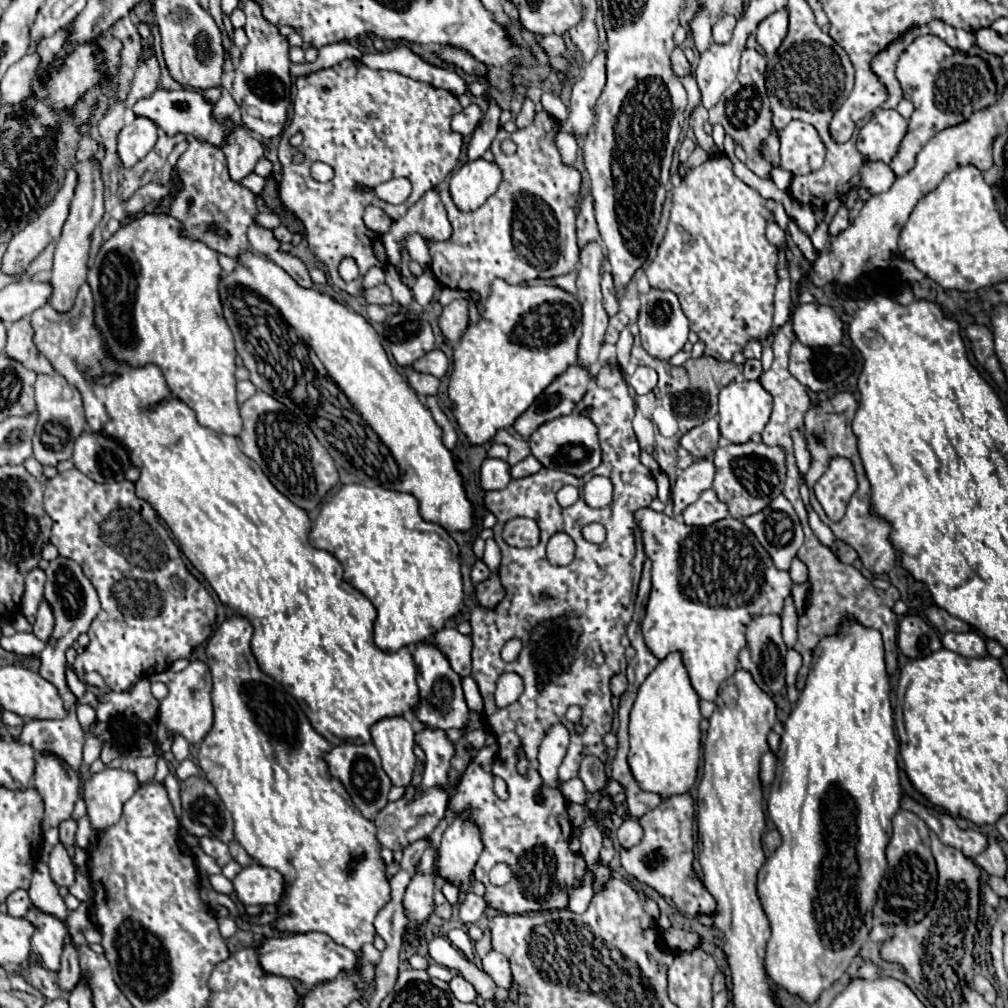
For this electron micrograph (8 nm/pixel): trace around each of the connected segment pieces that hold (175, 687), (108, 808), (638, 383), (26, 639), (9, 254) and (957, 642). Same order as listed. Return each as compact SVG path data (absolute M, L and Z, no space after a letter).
M193 662L187 670L173 674L165 670L159 674L159 680L167 684L169 694L160 702L159 716L157 716L156 739L163 752L170 751L173 739L183 736L191 744L199 744L203 736L211 730L213 724L213 704L211 704L211 674L203 662Z
M105 768L91 774L85 782L83 800L93 830L105 830L121 816L123 804L135 794L139 784L133 784L133 774L123 774L117 768Z
M639 366L635 370L635 374L629 378L629 384L635 388L637 394L647 394L655 388L657 384L657 372L653 368L647 366Z
M15 634L13 640L9 638L3 638L3 648L9 650L9 652L15 652L19 656L31 656L31 654L39 654L43 648L45 648L47 642L35 638L33 634Z
M71 168L71 170L67 172L67 176L65 176L63 186L61 186L59 192L53 196L51 204L47 204L47 208L43 208L43 212L41 212L31 224L27 224L27 228L23 228L21 232L17 232L17 234L11 238L9 248L7 248L5 256L3 256L3 266L1 266L5 274L21 274L21 272L29 266L29 262L31 262L37 254L43 252L43 248L45 248L49 242L53 242L53 240L59 238L59 232L63 230L63 224L65 224L65 220L67 220L67 212L69 212L69 208L71 208L71 196L75 196L75 184L77 184L77 182L79 182L79 176L77 176L75 168Z
M945 632L941 638L943 646L955 654L961 654L965 658L981 658L987 656L985 650L985 638L977 632L965 632L965 634L957 634L957 632Z

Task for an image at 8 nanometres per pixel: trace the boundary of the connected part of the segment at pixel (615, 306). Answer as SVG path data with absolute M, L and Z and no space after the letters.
M609 272L603 274L601 290L603 290L603 308L605 308L605 312L609 316L615 316L619 312L619 296L617 296L617 288L613 284L613 276Z

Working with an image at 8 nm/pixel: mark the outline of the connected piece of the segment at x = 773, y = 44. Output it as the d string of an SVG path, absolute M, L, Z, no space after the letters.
M779 10L779 12L773 12L771 16L767 16L759 26L757 26L757 32L755 32L755 38L759 42L759 46L765 50L765 56L771 58L779 44L783 42L787 34L787 10Z

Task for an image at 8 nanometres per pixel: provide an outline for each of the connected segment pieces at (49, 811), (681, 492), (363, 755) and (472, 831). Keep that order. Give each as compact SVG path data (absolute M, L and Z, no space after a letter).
M39 752L35 758L35 788L45 802L45 816L41 829L59 826L61 820L71 818L73 806L79 798L81 778L69 764L51 752Z
M711 458L701 460L701 462L693 462L687 470L683 470L683 474L677 478L675 486L671 488L673 516L675 518L679 518L681 512L689 504L693 504L703 490L711 488L713 474L715 474L715 466L713 466Z
M341 744L335 746L327 756L325 756L331 776L335 776L337 780L341 780L341 784L347 788L353 804L359 808L359 812L367 818L367 820L375 820L375 816L387 806L387 796L391 790L391 780L389 776L383 772L381 768L381 758L375 750L373 744L365 744L365 746L355 746L355 744Z
M461 814L441 838L435 862L437 876L441 876L445 882L451 882L465 894L471 888L473 866L481 850L483 844L477 826L467 820L467 814Z

